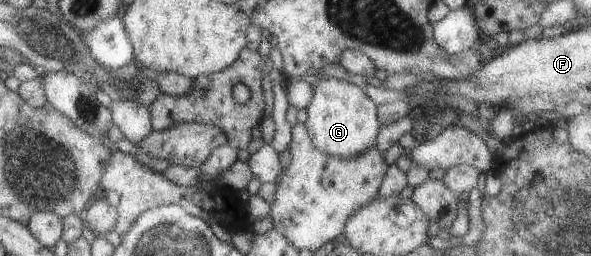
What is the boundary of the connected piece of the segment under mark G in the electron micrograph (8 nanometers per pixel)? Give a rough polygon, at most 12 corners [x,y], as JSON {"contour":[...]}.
{"contour":[[312,78],[303,125],[338,158],[372,147],[375,102],[351,80]]}

